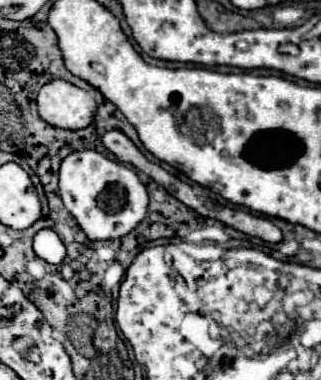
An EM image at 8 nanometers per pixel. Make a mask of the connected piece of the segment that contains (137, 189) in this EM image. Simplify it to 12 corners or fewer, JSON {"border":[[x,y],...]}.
{"border":[[95,150],[59,168],[65,208],[89,240],[147,214],[137,174]]}

